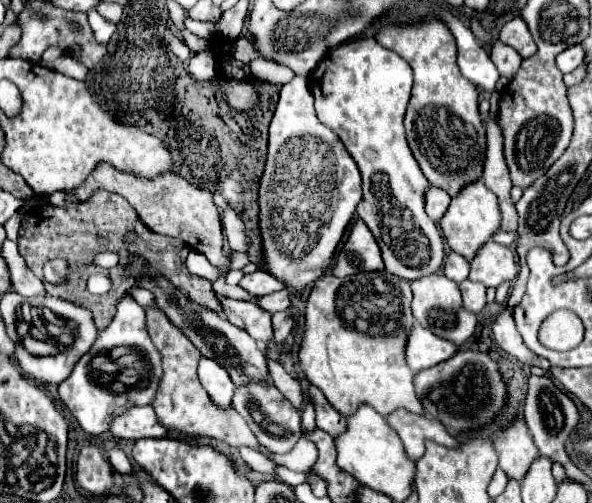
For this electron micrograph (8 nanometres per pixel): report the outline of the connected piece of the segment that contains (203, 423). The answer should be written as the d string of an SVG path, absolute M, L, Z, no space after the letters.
M147 309L147 327L155 347L163 355L163 381L153 401L157 419L167 429L181 431L189 437L211 437L211 439L225 441L231 447L247 445L255 451L261 451L259 441L251 433L247 421L243 421L243 417L235 409L219 409L211 405L207 391L197 379L197 365L201 359L199 349L195 349L195 345L191 345L191 341L175 325L171 325L167 315L163 315L159 309Z

